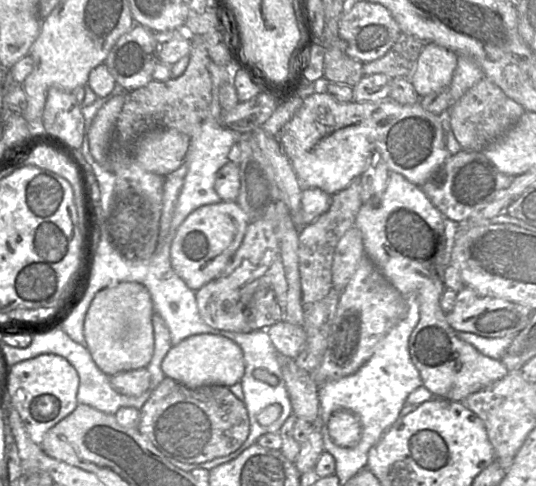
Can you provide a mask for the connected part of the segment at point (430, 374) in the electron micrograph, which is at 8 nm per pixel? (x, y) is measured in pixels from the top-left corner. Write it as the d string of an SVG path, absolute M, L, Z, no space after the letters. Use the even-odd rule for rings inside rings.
M390 172L380 205L363 204L357 214L355 227L361 233L365 254L380 272L402 295L414 294L418 300L420 320L409 338L409 351L423 386L435 397L461 402L470 394L506 376L508 370L500 360L481 354L471 344L460 339L447 322L446 313L440 306L440 297L445 290L444 274L451 264L451 253L446 253L445 250L444 219L445 216L430 202L420 187L408 182L402 175Z

